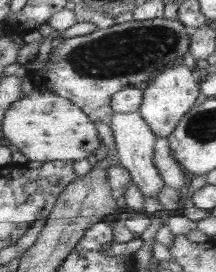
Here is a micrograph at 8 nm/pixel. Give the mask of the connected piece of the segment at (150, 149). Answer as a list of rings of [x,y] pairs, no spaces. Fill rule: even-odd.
[[[113,111],[112,117],[107,123],[115,137],[119,165],[126,167],[131,172],[133,182],[143,195],[159,199],[159,193],[166,186],[166,181],[155,161],[158,135],[152,130],[152,126],[139,112],[131,114]]]

